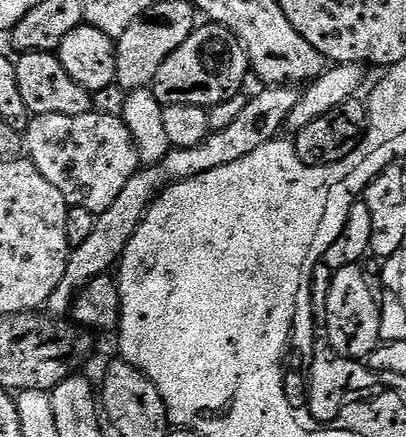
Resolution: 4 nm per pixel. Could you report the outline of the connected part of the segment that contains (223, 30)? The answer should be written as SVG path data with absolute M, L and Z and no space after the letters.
M217 22L197 25L196 31L158 68L150 89L163 107L174 104L186 104L187 106L202 106L211 108L222 104L222 100L230 100L230 96L241 93L245 89L244 81L250 78L248 65L248 52L243 43L230 28L220 26Z

